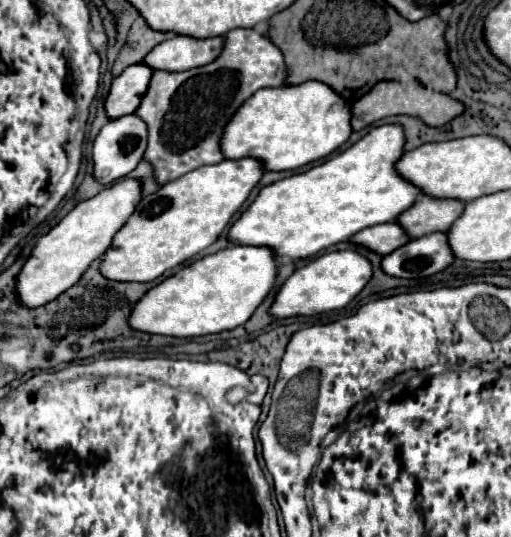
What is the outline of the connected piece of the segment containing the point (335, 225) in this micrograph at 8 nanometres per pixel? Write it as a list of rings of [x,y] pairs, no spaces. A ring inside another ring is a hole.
[[[384,124],[372,128],[348,150],[326,162],[264,186],[248,210],[232,224],[228,240],[238,246],[266,246],[274,258],[304,260],[368,226],[394,222],[420,196],[420,190],[394,170],[394,164],[404,154],[402,148],[402,126]]]

